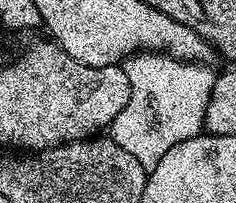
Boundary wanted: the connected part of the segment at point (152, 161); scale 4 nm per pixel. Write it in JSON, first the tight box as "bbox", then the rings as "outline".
{"bbox":[111,53,217,169],"outline":[[[162,53],[131,55],[122,64],[131,86],[129,101],[111,123],[111,140],[150,169],[173,149],[173,145],[181,145],[181,141],[200,134],[204,130],[203,118],[217,76],[209,67],[202,62],[187,62]]]}

